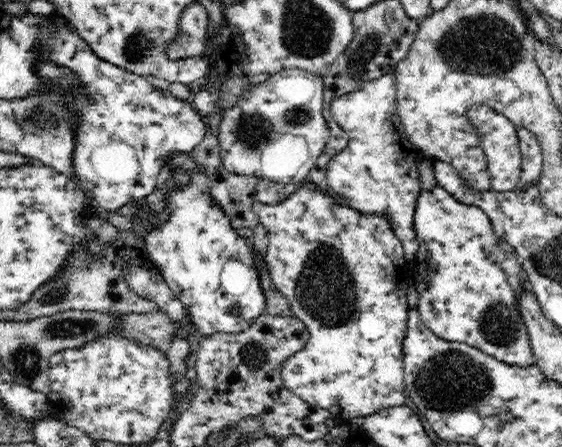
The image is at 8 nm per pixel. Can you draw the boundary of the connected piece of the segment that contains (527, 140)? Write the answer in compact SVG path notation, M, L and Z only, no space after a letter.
M518 126L515 129L517 130L522 155L522 172L520 172L518 186L514 186L514 190L521 191L529 184L538 184L543 169L543 154L534 133Z

